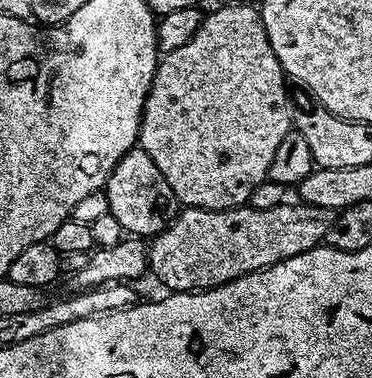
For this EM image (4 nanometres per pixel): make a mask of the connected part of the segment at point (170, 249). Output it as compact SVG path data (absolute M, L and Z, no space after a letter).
M286 202L272 210L185 206L158 236L148 241L147 268L169 292L218 288L243 274L275 266L318 247L336 220L336 212L300 202Z

